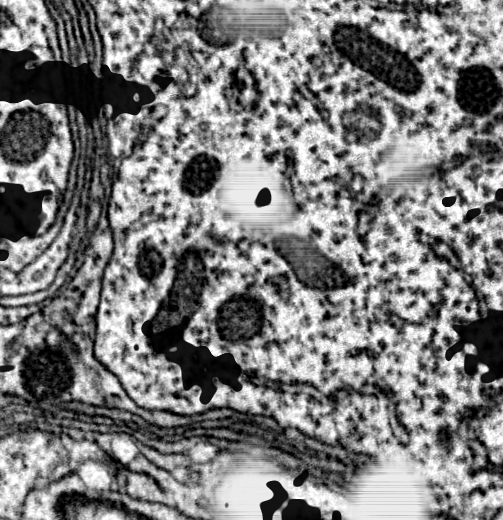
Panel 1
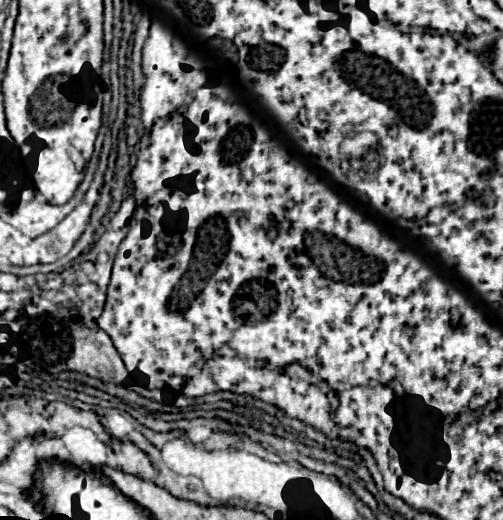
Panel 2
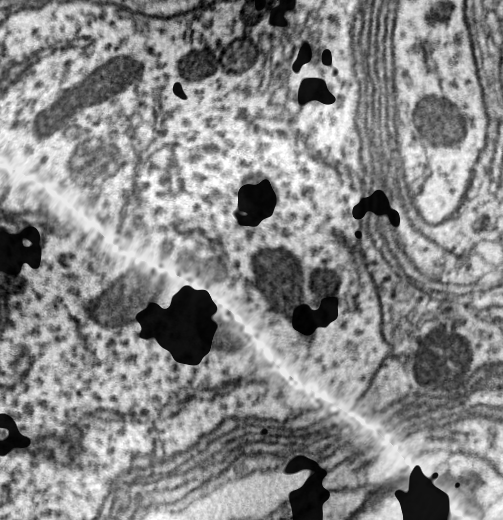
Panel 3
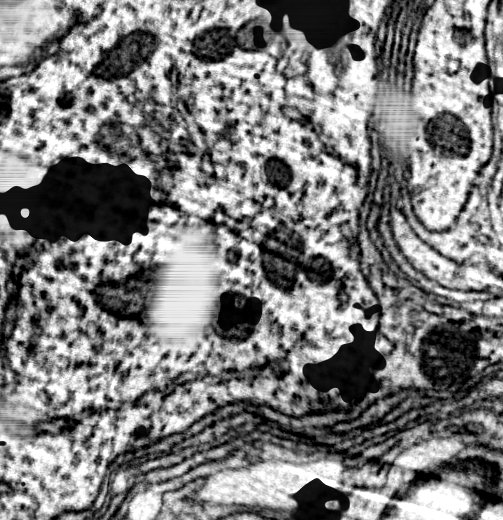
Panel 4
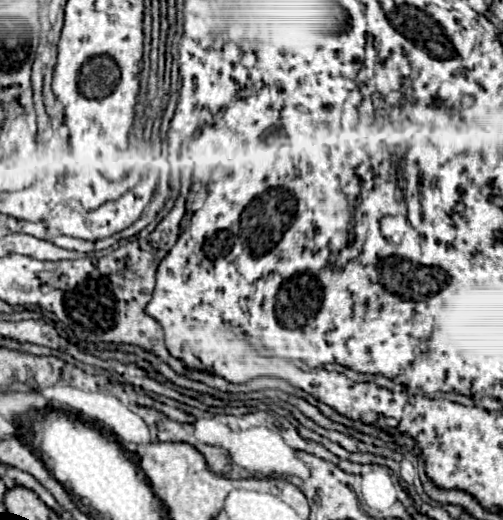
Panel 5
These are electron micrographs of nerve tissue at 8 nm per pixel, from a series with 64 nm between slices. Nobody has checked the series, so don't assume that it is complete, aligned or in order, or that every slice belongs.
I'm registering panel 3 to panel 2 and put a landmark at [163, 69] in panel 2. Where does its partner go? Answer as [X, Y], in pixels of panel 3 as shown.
[339, 113]

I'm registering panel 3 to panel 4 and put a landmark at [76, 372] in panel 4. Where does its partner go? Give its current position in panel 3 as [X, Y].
[65, 379]

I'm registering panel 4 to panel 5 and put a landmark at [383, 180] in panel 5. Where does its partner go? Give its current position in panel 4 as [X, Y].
[179, 197]

